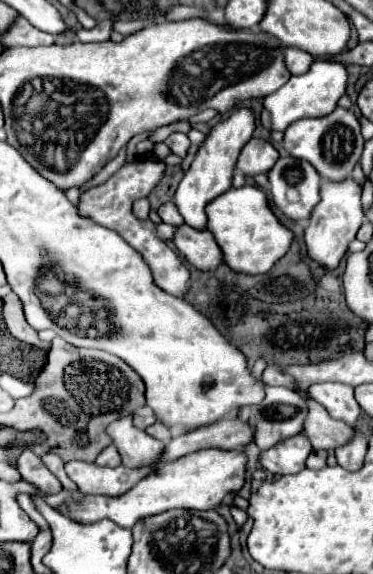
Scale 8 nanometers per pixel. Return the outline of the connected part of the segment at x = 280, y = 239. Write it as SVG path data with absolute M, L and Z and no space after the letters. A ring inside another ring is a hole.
M243 185L239 189L229 189L213 199L205 211L209 219L207 229L213 233L223 253L223 263L231 271L245 275L263 275L273 267L277 259L287 253L293 241L293 233L279 223L267 203L267 195L257 187Z

